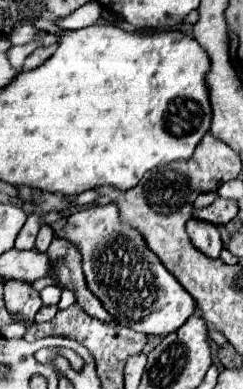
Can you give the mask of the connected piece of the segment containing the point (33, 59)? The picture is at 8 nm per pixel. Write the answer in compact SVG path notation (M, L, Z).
M58 42L52 44L52 46L40 46L40 48L36 48L36 50L26 58L22 70L34 70L34 68L42 66L42 64L44 64L52 54L54 54L56 48L58 48Z

